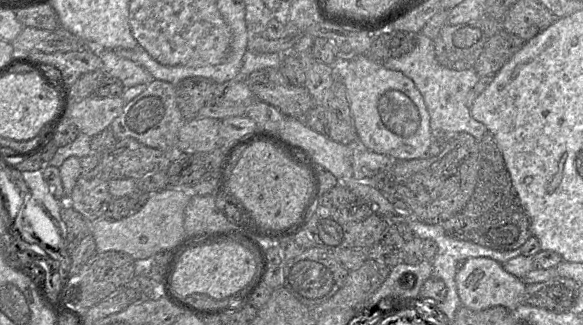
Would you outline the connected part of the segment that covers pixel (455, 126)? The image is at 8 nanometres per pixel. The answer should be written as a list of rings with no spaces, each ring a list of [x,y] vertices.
[[[418,34],[416,45],[411,52],[385,60],[382,64],[390,70],[400,71],[413,81],[424,99],[431,130],[443,130],[450,135],[469,133],[478,141],[487,133],[485,125],[471,116],[467,106],[467,95],[478,82],[478,74],[474,69],[456,71],[441,66],[435,58],[434,42],[430,37]]]

